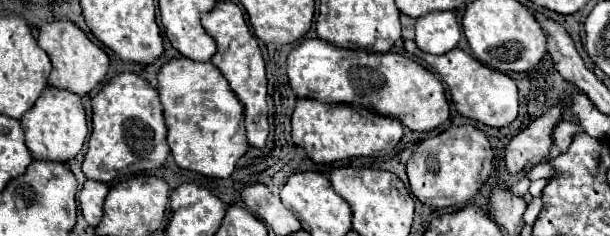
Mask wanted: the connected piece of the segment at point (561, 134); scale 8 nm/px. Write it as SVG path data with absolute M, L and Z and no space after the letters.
M562 121L562 123L556 127L554 135L552 135L552 137L554 137L554 145L560 147L562 151L566 151L566 149L570 147L570 143L572 143L572 137L578 135L578 133L582 133L582 127L580 127L580 125Z

